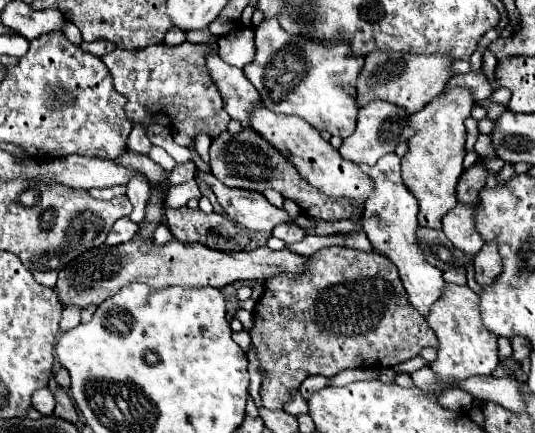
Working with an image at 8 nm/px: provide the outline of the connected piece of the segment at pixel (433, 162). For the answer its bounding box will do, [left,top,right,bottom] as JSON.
[401,88,473,230]

